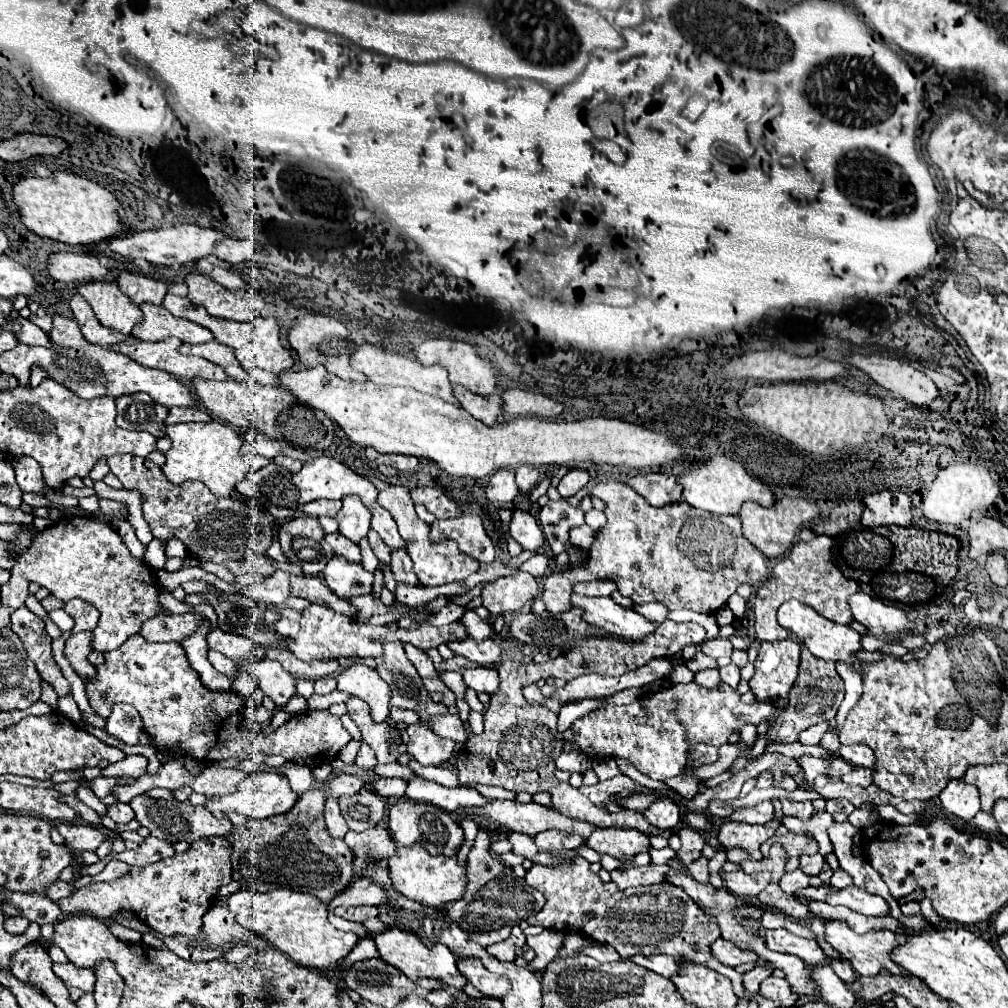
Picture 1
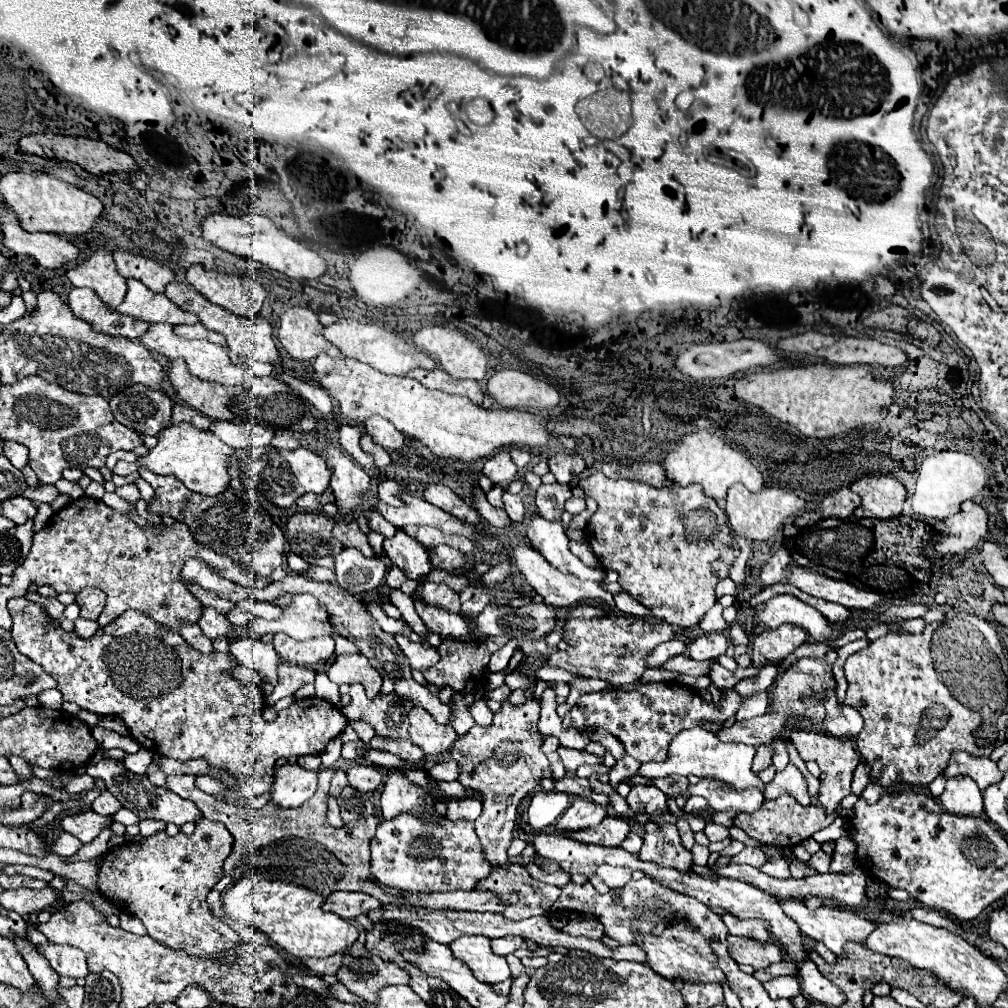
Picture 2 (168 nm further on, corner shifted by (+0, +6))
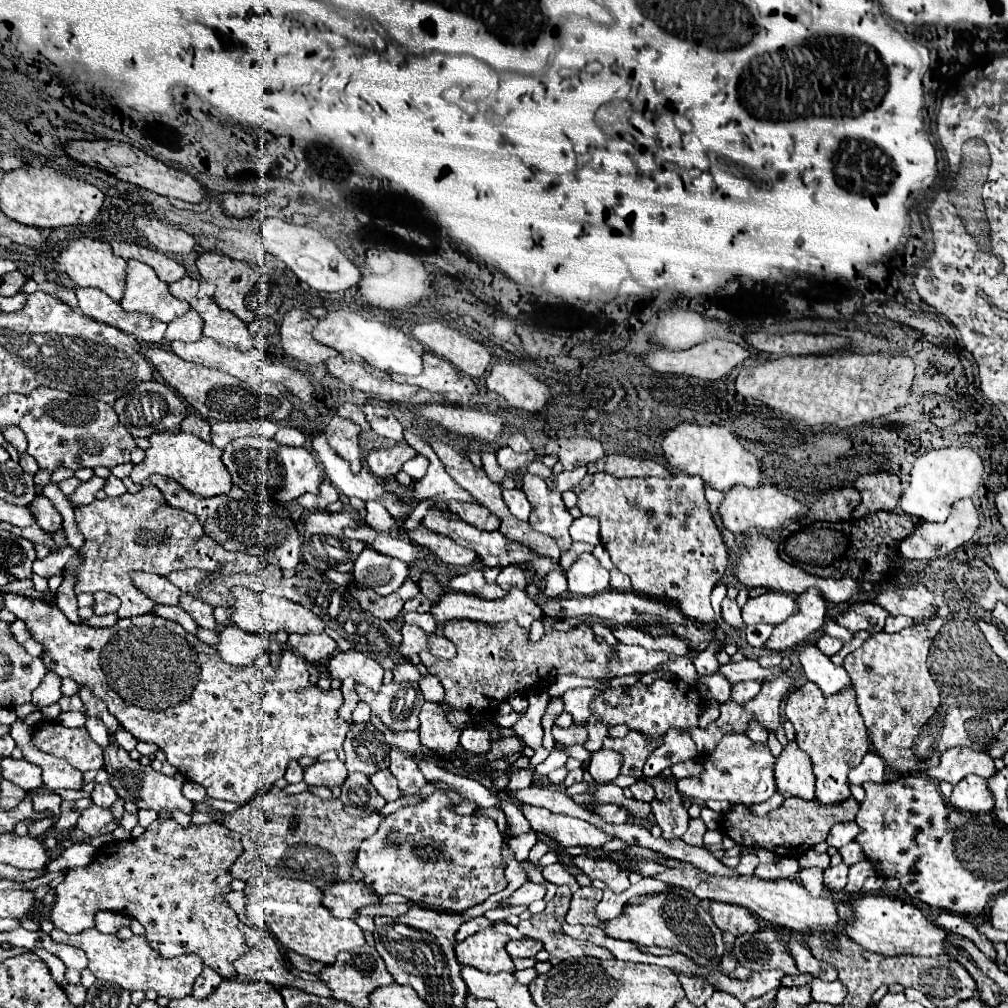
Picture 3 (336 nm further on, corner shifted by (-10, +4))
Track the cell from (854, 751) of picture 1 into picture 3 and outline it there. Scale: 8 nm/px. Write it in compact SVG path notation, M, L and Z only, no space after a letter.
M812 644L804 646L804 650L800 652L800 662L802 662L802 668L804 668L808 680L814 682L826 698L852 688L846 668L834 666L830 662L830 658L824 656L816 646L812 646Z

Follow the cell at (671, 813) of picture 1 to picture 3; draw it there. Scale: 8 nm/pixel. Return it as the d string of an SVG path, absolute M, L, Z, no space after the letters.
M638 780L634 786L630 786L630 790L632 790L632 796L636 800L642 800L642 802L652 802L654 794L656 794L654 788L648 782L644 782L644 780Z

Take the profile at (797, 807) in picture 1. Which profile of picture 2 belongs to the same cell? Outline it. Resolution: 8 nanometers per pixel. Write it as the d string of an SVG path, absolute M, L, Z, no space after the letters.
M792 762L784 770L778 770L776 776L764 788L764 798L766 800L778 798L782 794L794 796L804 806L810 804L810 794L808 794L808 788L806 788L806 780Z

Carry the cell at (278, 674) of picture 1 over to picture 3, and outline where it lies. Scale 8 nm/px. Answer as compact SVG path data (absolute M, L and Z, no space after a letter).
M230 624L220 632L220 642L214 646L222 660L238 666L250 666L254 660L268 652L268 638L262 634L246 634L238 626Z

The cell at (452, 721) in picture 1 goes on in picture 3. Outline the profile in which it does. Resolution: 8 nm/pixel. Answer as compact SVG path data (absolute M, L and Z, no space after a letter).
M400 664L394 668L394 680L396 682L418 682L420 680L420 672L412 666L412 664Z

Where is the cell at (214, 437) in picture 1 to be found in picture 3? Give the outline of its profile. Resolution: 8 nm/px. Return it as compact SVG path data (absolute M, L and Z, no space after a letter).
M162 432L162 434L152 434L150 444L152 448L146 450L144 462L132 468L132 474L130 474L132 482L142 484L144 480L148 480L150 474L162 474L162 476L168 476L180 482L192 494L202 496L202 498L220 496L220 494L230 492L232 480L230 480L226 466L222 464L222 450L218 450L212 442L204 442L202 438L194 434L186 434L186 432L178 432L178 434Z

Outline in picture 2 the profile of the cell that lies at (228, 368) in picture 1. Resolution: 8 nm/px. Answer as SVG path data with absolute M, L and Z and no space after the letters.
M196 322L196 324L178 324L178 326L172 326L172 330L182 338L204 338L204 340L210 340L210 342L216 342L216 344L226 344L224 336L204 328L204 324L200 324L200 322Z

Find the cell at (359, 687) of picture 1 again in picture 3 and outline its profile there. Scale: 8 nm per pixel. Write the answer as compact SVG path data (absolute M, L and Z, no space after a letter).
M358 650L334 654L328 660L328 672L338 680L346 680L348 676L352 676L358 684L364 684L372 690L378 690L378 686L382 686L384 676L382 666Z

